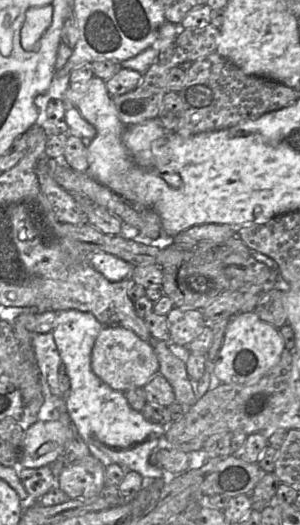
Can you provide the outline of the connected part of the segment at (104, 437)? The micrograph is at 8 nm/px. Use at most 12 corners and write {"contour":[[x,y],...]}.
{"contour":[[56,313],[65,405],[86,444],[124,470],[162,478],[166,426],[146,420],[91,368],[104,325]]}

